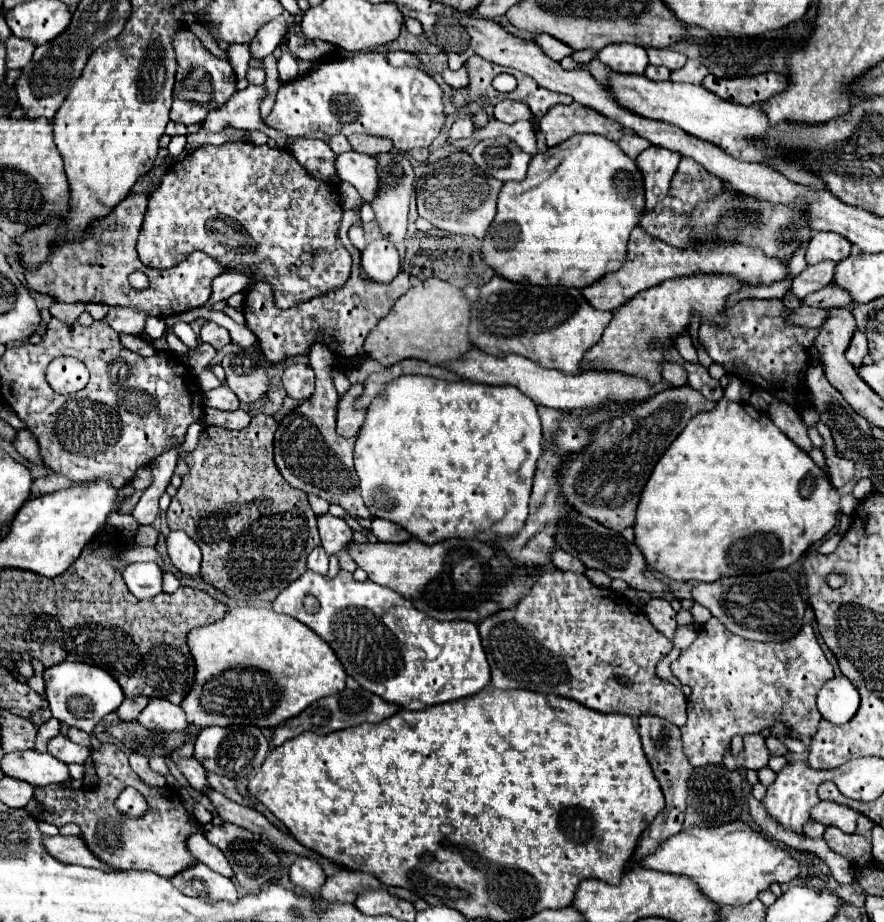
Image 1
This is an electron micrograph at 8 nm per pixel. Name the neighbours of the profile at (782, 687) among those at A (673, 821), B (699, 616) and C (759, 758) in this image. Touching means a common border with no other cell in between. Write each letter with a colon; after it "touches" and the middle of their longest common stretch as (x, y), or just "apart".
A: touches (684, 749)
B: touches (705, 622)
C: touches (751, 733)

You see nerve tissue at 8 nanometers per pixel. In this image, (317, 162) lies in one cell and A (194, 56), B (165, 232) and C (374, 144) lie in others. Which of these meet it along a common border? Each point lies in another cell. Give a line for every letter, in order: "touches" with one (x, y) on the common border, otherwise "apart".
A: apart
B: touches (307, 170)
C: apart

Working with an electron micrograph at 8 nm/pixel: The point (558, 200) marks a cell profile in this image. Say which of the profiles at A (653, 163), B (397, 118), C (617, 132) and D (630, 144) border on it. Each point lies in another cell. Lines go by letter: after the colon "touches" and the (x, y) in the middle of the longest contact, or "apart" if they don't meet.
A: touches (643, 182)
B: apart
C: touches (585, 132)
D: touches (624, 152)

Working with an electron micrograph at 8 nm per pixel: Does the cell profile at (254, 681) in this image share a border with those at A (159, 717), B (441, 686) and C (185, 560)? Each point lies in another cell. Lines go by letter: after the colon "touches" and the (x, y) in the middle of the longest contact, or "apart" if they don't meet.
A: touches (185, 714)
B: touches (317, 635)
C: apart

